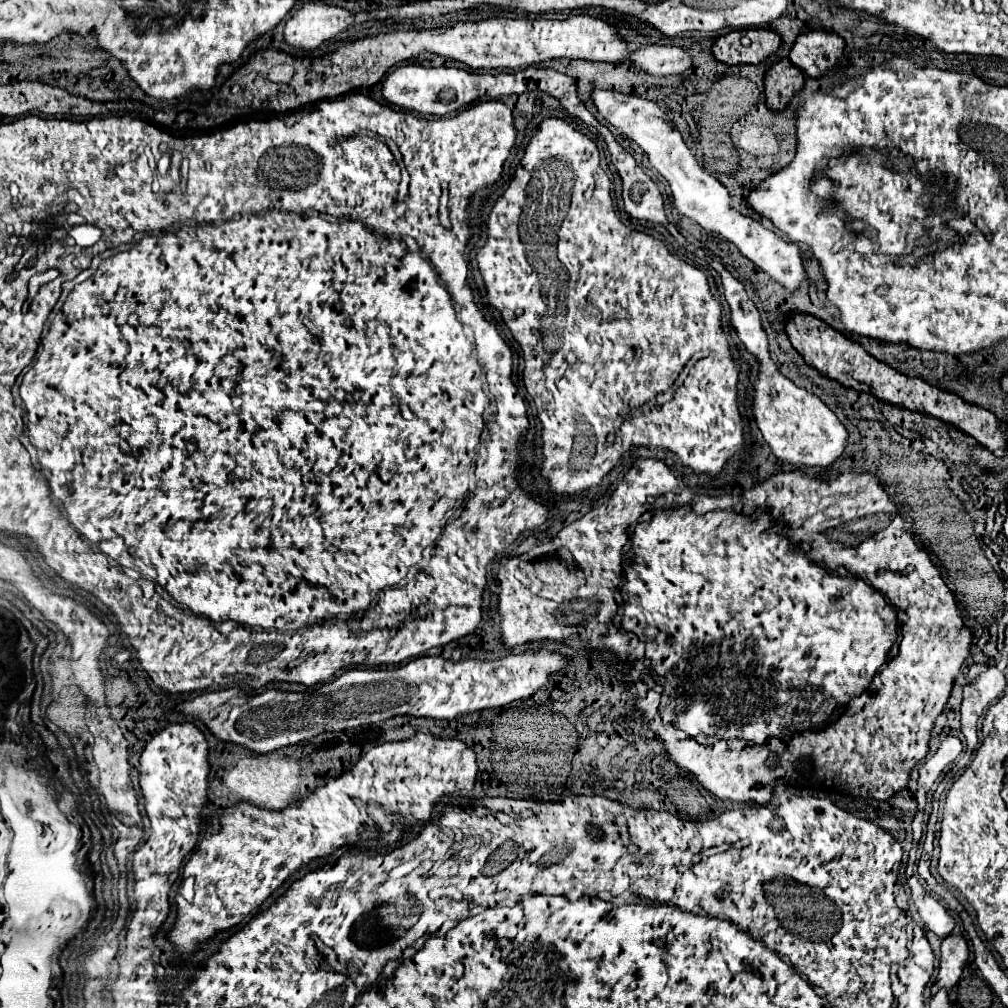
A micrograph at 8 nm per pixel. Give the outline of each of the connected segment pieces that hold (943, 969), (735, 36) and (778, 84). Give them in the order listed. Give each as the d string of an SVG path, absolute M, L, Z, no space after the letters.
M948 935L942 941L942 957L940 957L940 969L938 969L938 981L936 981L940 989L950 991L960 981L968 955L970 955L970 949L964 937Z
M742 29L730 31L716 39L712 53L718 61L728 65L750 63L758 65L782 47L782 37L770 29Z
M788 59L778 61L764 77L766 105L772 111L784 111L798 91L804 87L804 75Z

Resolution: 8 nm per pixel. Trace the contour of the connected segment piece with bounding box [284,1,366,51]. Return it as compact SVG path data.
M306 1L286 23L284 37L298 49L316 49L352 23L366 21L366 13L352 13L324 1Z

